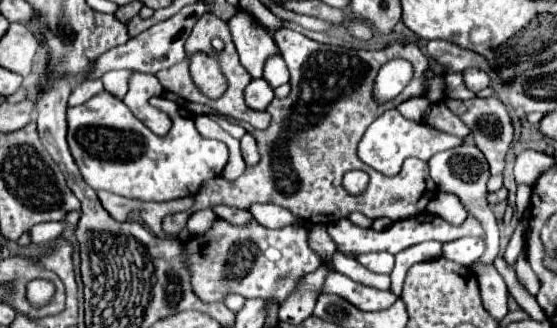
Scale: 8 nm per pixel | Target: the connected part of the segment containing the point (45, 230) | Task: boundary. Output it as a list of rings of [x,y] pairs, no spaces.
[[[43,222],[43,224],[37,224],[29,230],[29,236],[31,236],[31,244],[45,244],[53,238],[57,238],[61,232],[65,230],[65,224],[63,222]]]

